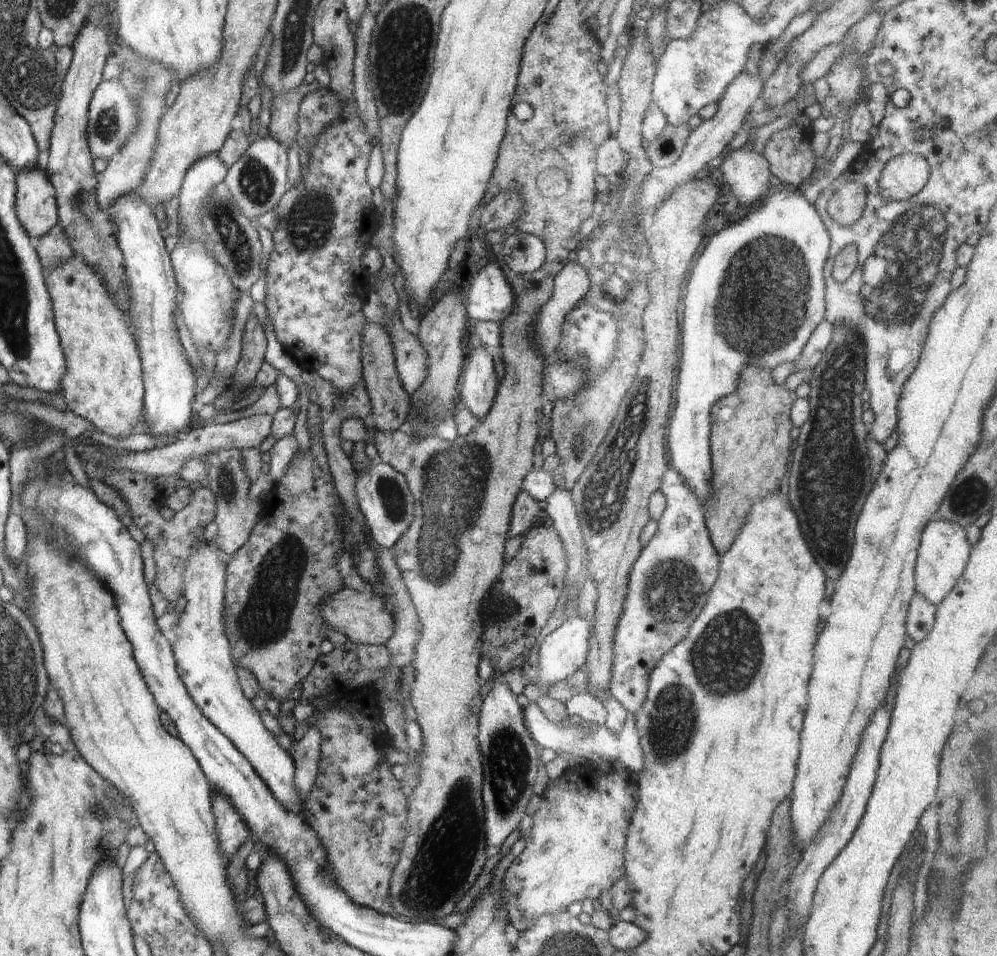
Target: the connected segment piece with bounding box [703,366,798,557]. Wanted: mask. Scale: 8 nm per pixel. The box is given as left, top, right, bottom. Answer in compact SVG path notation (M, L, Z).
M746 366L736 391L718 400L711 411L711 496L703 509L712 547L720 557L734 543L751 507L778 488L778 480L786 472L792 446L791 409L798 397L784 385L777 385L771 372Z

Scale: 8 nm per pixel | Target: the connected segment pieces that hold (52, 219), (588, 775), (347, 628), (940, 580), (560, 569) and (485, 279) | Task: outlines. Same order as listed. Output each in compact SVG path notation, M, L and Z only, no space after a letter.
M25 169L17 179L17 218L35 240L50 233L60 220L56 190L46 170Z
M582 758L570 759L570 768L562 775L560 778L554 780L554 782L549 781L545 791L541 796L540 808L536 810L533 814L534 825L531 831L531 836L526 839L526 846L522 853L517 856L510 865L510 868L506 870L504 874L504 892L500 892L504 900L504 911L506 915L506 921L512 924L520 934L524 934L526 930L534 928L536 926L536 921L541 916L548 916L549 914L554 914L554 912L560 912L560 910L566 910L572 902L577 900L583 901L586 898L592 898L596 900L599 898L603 890L610 890L612 885L625 875L624 866L624 850L627 838L627 832L631 820L631 815L634 812L636 804L636 779L635 776L630 771L617 772L615 770L606 770L606 772L601 772L595 762L590 762L589 760Z
M343 588L342 591L328 596L323 604L325 622L337 632L344 634L351 642L364 644L387 644L388 638L395 632L393 616L386 609L385 600L377 592L356 592Z
M932 518L926 524L918 547L918 556L915 562L915 592L922 594L930 604L938 606L962 576L972 546L968 543L964 527L942 518Z
M536 526L524 535L524 541L518 554L504 563L502 573L498 576L497 582L490 588L489 593L483 599L481 605L481 619L483 620L484 630L481 638L482 656L487 658L495 671L507 673L516 666L524 667L524 660L539 636L541 630L548 623L550 616L554 613L555 607L565 596L567 574L567 553L553 526Z
M490 261L470 286L466 303L470 321L501 324L514 311L514 306L515 295L501 270L501 262Z

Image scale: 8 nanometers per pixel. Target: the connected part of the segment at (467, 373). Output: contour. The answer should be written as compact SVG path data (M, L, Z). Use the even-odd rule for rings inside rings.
M484 344L475 347L469 356L468 366L462 374L462 390L458 396L461 405L482 420L494 403L500 383L495 374L493 357L486 352Z

